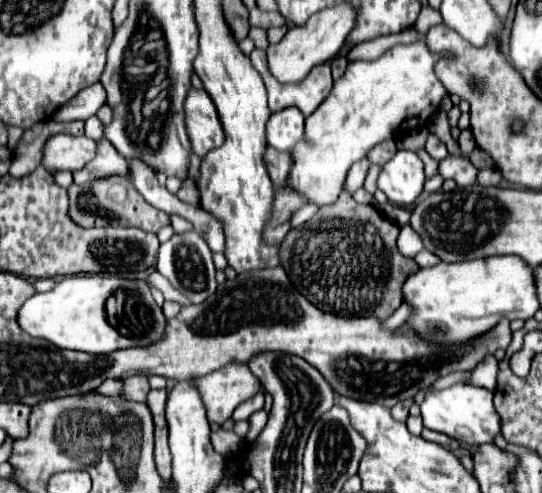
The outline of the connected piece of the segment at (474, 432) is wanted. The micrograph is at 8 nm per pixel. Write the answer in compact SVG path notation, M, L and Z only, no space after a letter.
M454 384L444 390L428 392L420 410L422 410L426 428L448 434L450 438L460 440L468 446L480 446L486 442L494 442L494 438L500 434L500 416L492 404L492 392L486 388Z

